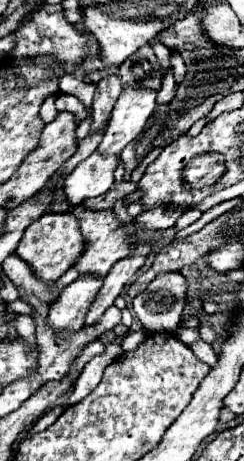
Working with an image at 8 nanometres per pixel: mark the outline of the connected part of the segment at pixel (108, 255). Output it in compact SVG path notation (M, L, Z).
M74 207L74 213L80 219L80 229L88 241L88 249L84 251L84 257L80 257L80 261L76 263L76 269L80 273L98 273L100 277L104 277L110 267L124 259L130 253L130 245L128 245L128 237L132 235L130 231L124 229L124 223L116 219L112 209L104 209L104 211L90 211L86 207Z

